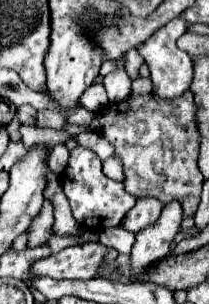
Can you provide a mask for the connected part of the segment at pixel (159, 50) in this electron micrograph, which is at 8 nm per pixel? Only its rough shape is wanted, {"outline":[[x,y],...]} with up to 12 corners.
{"outline":[[179,17],[137,51],[153,75],[153,95],[181,97],[193,77],[191,55],[175,41],[187,31]]}

